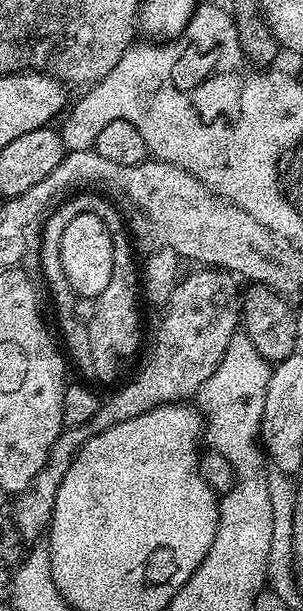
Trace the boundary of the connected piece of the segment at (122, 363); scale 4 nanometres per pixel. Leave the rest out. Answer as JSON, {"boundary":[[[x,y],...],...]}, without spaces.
{"boundary":[[[104,197],[103,207],[91,207],[91,213],[93,217],[101,217],[101,221],[105,221],[113,241],[113,277],[109,277],[109,285],[105,285],[105,290],[90,304],[91,319],[86,320],[89,349],[95,362],[94,378],[111,383],[118,375],[126,376],[132,370],[131,362],[139,351],[141,267],[133,250],[124,212],[119,212],[115,203]]]}

